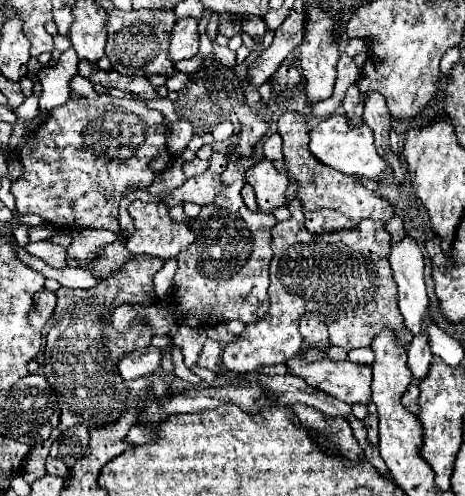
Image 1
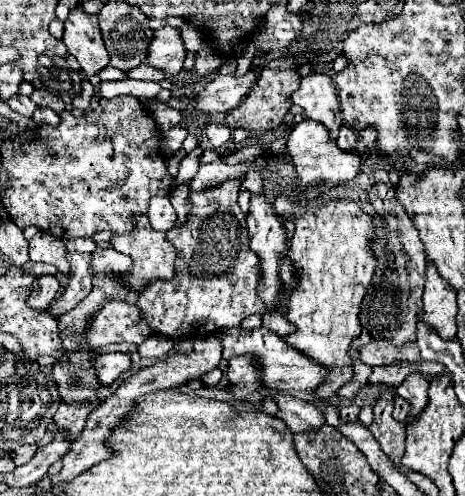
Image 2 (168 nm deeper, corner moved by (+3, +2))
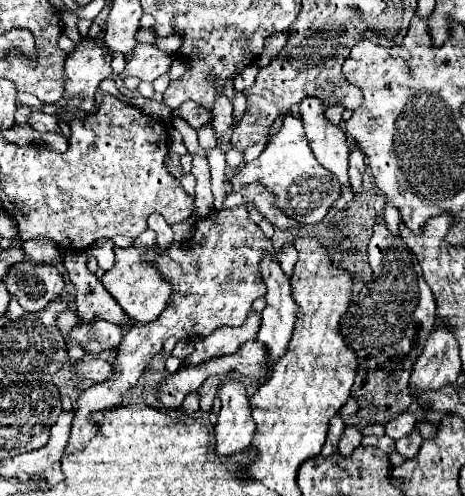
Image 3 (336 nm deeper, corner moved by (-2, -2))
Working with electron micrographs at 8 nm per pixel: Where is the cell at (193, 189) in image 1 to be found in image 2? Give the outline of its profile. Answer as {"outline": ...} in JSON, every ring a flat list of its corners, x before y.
{"outline":[[153,197,149,203,147,217,155,231,169,231,173,227,173,207,167,197]]}

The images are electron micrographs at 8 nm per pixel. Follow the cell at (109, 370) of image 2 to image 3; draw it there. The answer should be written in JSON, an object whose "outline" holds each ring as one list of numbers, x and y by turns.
{"outline":[[84,359,80,363,74,365,76,373,80,379,90,379,94,383,102,383,102,381,108,381,112,375,114,375,114,365,108,363,108,361,102,361,102,359]]}

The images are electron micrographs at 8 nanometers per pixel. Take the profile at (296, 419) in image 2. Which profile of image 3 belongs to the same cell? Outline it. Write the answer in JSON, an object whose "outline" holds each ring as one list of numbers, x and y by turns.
{"outline":[[336,415,334,419,330,419,328,439,326,439,324,447,322,447,322,453,332,453,332,451,336,449,336,445,338,445,338,439,340,439,342,431,344,431,344,421,342,421,342,417,340,417,340,415]]}

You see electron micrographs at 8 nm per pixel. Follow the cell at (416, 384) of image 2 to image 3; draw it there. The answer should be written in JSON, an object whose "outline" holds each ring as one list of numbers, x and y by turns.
{"outline":[[416,425,412,433,408,433,406,437,402,437,402,439,396,441,396,451,402,453,402,457,410,459,410,457,414,457,418,453,420,445,422,445,422,435,420,435,420,429]]}

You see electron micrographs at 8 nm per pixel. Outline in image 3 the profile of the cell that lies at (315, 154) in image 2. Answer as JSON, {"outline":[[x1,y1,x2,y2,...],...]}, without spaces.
{"outline":[[288,115,284,119,280,133,270,139,270,143,260,153,260,157,246,163,230,179,230,183,234,187,240,187,240,185,252,183,252,181,262,181,266,187,270,187,278,197,276,207,284,209,284,213,288,217,292,217,296,223,322,221,326,217,326,213,330,211,330,207,342,195,342,183,334,177,334,173,330,173,326,167,322,167,316,161,316,157,308,145,302,121,292,115]]}

